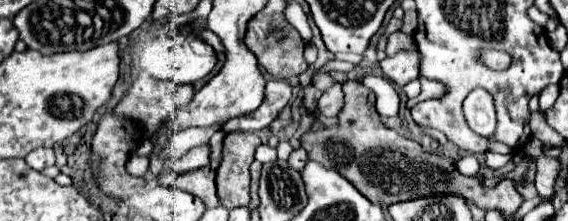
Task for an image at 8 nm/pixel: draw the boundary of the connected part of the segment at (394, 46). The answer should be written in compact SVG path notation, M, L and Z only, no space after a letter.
M397 31L397 33L391 33L389 35L389 43L387 43L385 53L387 55L395 55L399 51L413 51L413 49L417 49L417 45L413 43L413 37Z

